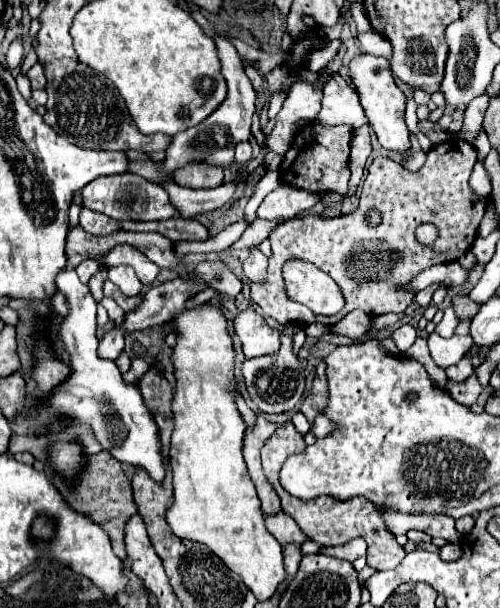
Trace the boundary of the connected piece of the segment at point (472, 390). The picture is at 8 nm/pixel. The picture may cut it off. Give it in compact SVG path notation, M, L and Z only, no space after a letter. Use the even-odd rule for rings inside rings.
M472 375L472 377L466 379L464 383L448 381L446 391L448 391L448 395L452 395L452 399L456 399L460 405L470 407L470 405L476 403L476 399L478 399L482 392L482 386L478 381L476 381L476 377Z

